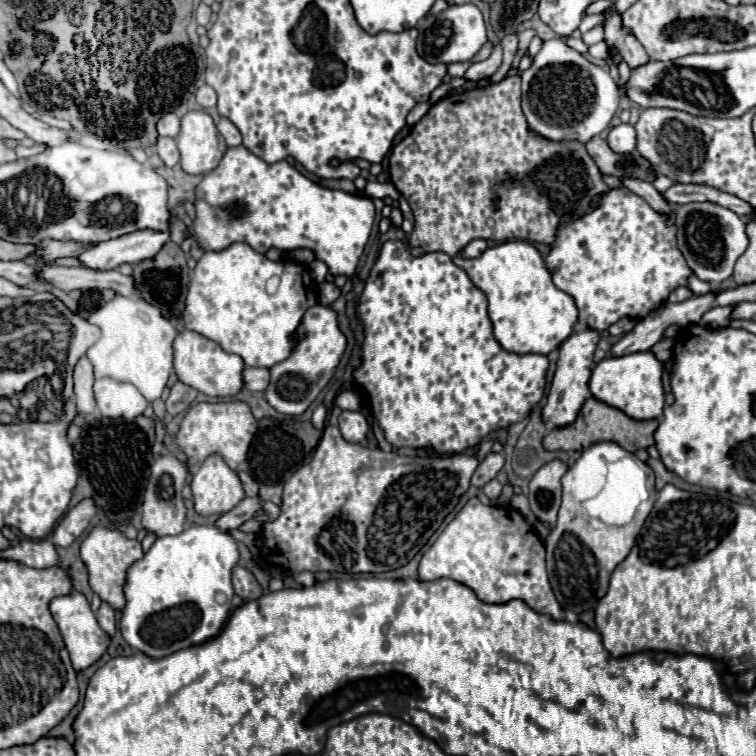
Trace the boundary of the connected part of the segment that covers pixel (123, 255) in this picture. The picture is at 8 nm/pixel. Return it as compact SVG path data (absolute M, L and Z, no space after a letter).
M133 231L117 239L103 241L93 249L77 255L85 267L91 269L117 269L121 263L141 263L155 257L155 253L169 241L169 231Z

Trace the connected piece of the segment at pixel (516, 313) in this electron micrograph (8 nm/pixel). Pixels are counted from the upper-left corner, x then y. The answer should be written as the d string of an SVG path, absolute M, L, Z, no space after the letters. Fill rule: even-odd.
M507 241L507 243L487 247L483 251L483 255L477 257L477 259L463 259L463 257L457 255L453 261L461 269L465 269L467 275L471 277L471 281L487 295L489 317L493 321L495 339L501 343L503 349L507 349L511 353L519 353L519 355L523 355L523 353L547 355L553 349L557 349L573 333L573 325L577 321L575 301L573 301L571 295L567 295L565 291L561 291L553 285L541 253L531 243L527 243L527 241Z

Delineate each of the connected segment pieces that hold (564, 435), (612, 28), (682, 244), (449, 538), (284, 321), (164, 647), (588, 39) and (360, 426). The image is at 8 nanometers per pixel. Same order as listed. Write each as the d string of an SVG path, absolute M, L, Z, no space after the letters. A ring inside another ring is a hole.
M589 397L577 419L571 423L571 425L565 425L565 427L557 427L553 429L549 435L543 437L543 447L547 451L555 451L555 449L563 449L563 451L583 451L587 449L589 445L593 443L601 443L601 441L613 441L617 445L621 445L623 449L627 451L637 451L637 449L647 449L649 445L653 445L655 441L651 439L651 435L655 433L655 427L657 427L657 421L635 421L631 417L627 417L623 411L615 409L615 407L609 407L605 405L603 401L595 399L595 397Z
M613 7L603 11L605 15L605 43L613 45L621 57L627 61L629 67L639 67L639 63L647 63L647 53L643 45L635 39L635 35L623 25L621 13L615 11Z
M715 203L679 205L677 207L677 239L679 239L679 249L683 251L683 257L687 259L687 265L703 281L725 281L727 277L731 277L735 261L741 257L741 253L749 245L749 239L745 235L745 221L725 207L715 207Z
M477 497L469 499L421 557L419 579L433 581L437 577L449 577L471 587L487 603L521 599L537 613L547 613L553 619L565 617L547 579L545 547L525 517L509 505L483 505Z
M233 243L221 251L205 251L193 269L189 281L189 291L185 299L185 327L205 335L207 339L219 343L227 353L239 355L249 367L273 367L275 363L287 359L291 353L291 343L299 319L309 307L317 303L317 287L305 265L295 261L269 261L265 255L247 247L247 243ZM271 277L279 277L279 287L273 295L267 293L265 285Z
M191 525L183 529L179 535L159 537L143 555L143 559L135 561L127 569L127 579L123 587L127 605L121 611L119 619L123 639L147 657L161 659L183 647L191 647L195 643L203 643L215 637L227 621L227 615L231 613L231 571L237 565L237 561L239 551L233 537L227 531L217 529L215 525Z
M596 26L591 29L591 31L587 31L587 33L583 33L581 35L583 37L583 41L587 43L587 45L595 45L595 43L599 43L599 41L604 40L604 26Z
M343 411L339 415L339 429L349 443L361 443L369 431L367 419L359 411Z

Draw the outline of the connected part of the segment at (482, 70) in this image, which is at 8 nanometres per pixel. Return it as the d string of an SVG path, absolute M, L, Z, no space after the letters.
M497 43L493 53L485 61L477 61L477 63L469 65L469 69L465 71L463 79L467 79L467 81L479 81L479 79L491 77L499 69L499 65L501 65L501 53L503 53L501 43Z

